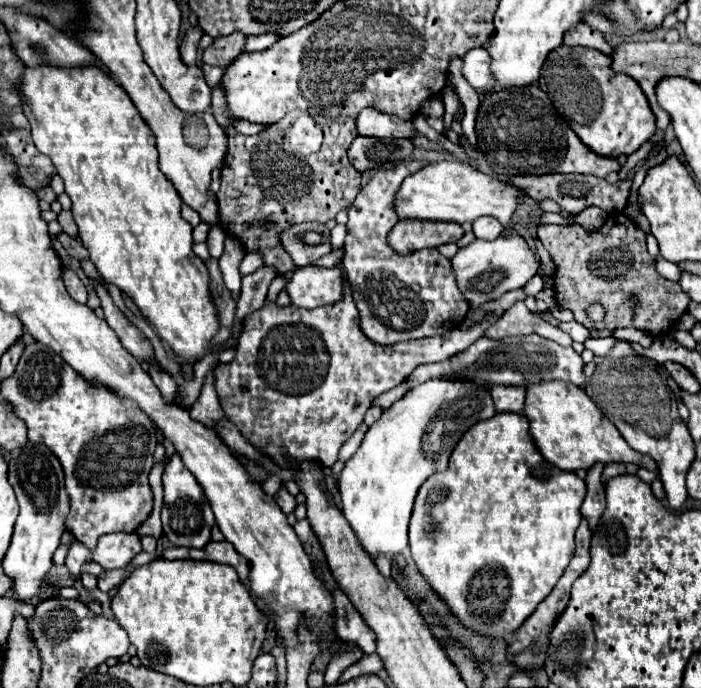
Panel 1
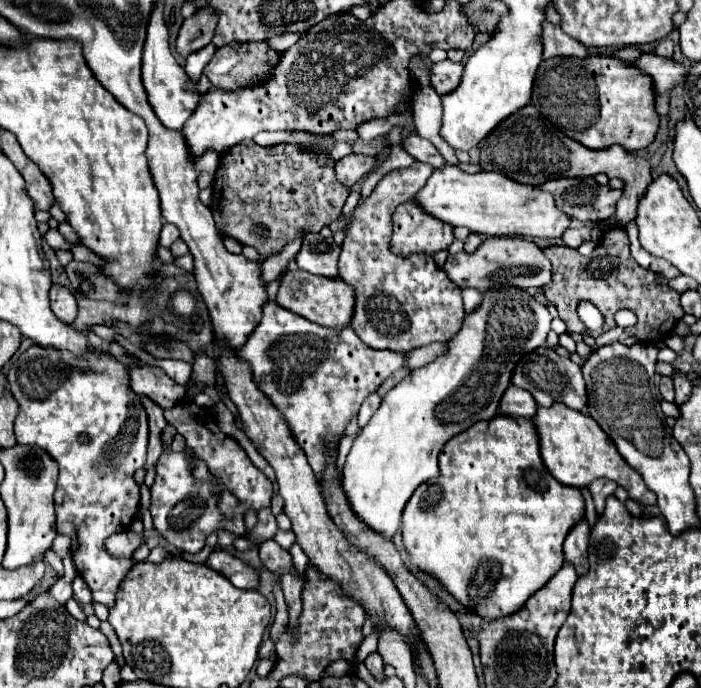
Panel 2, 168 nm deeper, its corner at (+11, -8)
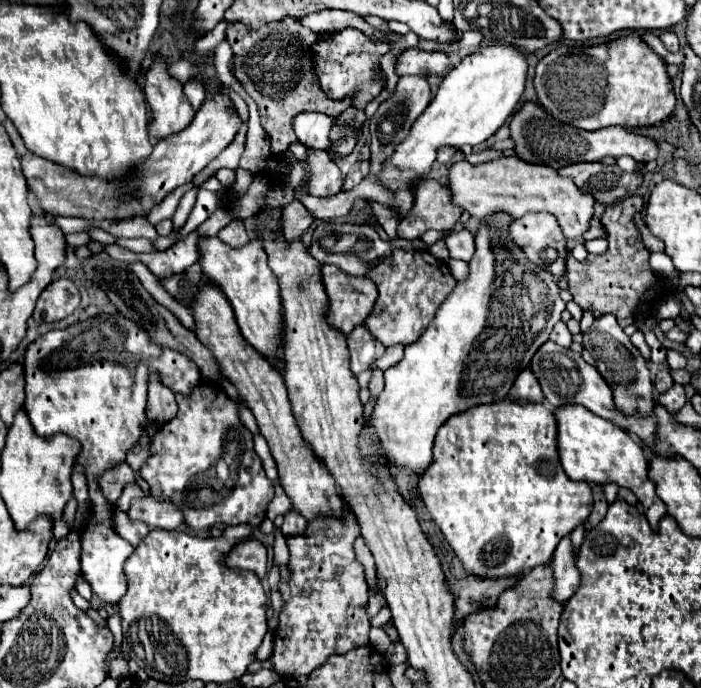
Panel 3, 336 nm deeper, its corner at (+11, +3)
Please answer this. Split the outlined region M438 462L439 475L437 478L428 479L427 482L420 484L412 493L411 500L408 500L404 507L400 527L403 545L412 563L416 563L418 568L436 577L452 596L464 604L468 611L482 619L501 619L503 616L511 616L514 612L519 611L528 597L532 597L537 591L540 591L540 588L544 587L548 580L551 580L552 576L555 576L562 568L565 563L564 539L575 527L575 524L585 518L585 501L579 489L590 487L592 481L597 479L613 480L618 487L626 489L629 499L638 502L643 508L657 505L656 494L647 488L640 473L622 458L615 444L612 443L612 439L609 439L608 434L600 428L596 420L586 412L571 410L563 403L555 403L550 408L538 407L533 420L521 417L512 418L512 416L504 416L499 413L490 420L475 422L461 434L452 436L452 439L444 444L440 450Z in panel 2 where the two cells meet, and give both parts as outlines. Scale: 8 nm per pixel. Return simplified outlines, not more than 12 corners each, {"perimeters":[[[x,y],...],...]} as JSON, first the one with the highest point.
{"perimeters":[[[555,403],[533,423],[560,484],[613,480],[657,505],[640,473],[586,412]],[[533,420],[444,444],[402,513],[412,563],[511,616],[585,518]]]}

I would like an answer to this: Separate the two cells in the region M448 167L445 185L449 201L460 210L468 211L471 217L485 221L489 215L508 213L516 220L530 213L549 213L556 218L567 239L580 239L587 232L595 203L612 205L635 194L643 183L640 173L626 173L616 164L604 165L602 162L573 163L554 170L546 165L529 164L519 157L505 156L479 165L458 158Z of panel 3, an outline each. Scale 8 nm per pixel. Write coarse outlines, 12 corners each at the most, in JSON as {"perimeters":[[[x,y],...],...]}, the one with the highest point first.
{"perimeters":[[[519,157],[448,166],[449,201],[471,217],[549,213],[580,239],[594,197]],[[573,163],[557,169],[605,206],[632,196],[640,173],[616,164]]]}

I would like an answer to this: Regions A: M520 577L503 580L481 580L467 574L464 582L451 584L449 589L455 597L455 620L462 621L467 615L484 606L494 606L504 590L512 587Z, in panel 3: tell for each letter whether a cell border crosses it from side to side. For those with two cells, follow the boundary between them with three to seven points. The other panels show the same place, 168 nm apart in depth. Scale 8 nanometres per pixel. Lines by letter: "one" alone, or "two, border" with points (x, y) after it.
A: one

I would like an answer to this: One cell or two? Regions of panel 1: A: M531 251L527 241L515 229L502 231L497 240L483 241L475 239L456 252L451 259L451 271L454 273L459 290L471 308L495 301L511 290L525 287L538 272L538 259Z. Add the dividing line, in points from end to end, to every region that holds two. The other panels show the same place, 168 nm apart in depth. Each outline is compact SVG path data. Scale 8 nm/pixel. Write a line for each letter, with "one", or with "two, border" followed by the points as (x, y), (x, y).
A: one

